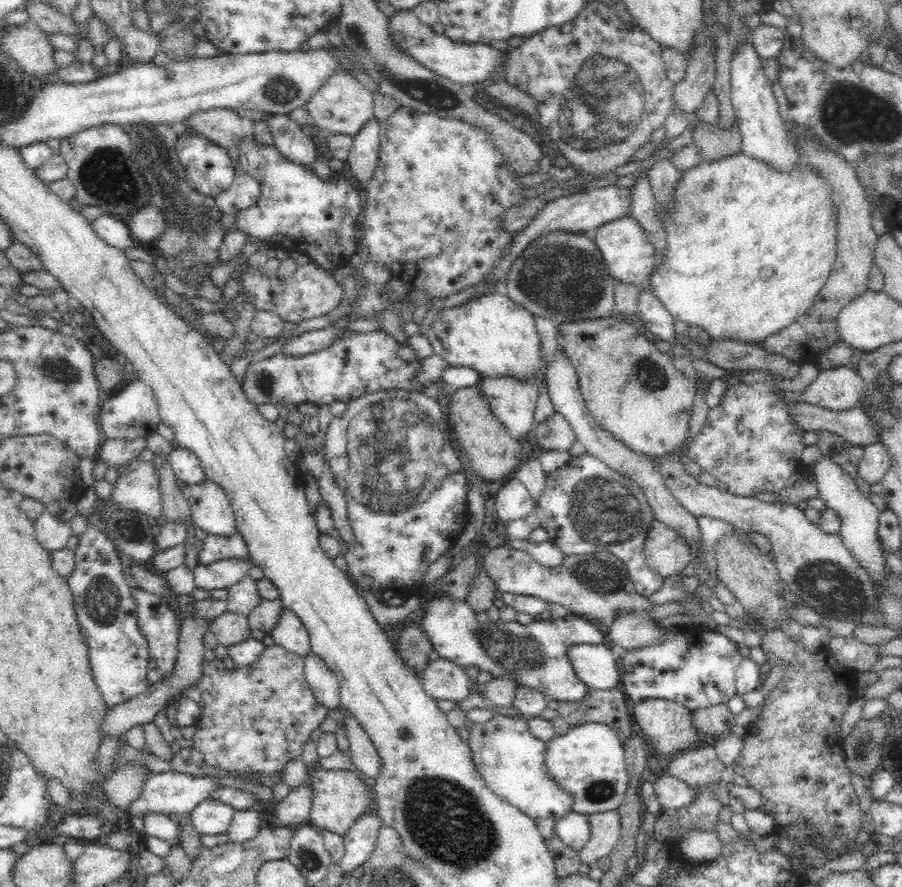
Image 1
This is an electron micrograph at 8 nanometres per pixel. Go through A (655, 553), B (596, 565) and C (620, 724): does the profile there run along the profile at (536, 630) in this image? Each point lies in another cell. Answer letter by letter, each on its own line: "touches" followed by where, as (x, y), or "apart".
A: apart
B: touches (582, 616)
C: touches (578, 699)

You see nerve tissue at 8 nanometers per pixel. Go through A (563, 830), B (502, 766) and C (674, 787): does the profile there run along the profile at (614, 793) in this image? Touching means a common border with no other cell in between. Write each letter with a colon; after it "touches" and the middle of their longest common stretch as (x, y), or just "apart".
A: touches (581, 813)
B: touches (556, 779)
C: apart

